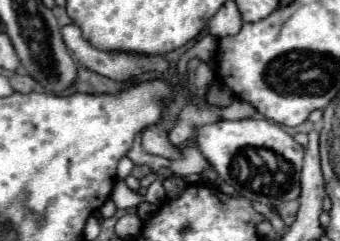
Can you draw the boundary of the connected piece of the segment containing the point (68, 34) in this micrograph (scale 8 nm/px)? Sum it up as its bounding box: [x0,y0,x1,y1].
[61,23,173,81]

